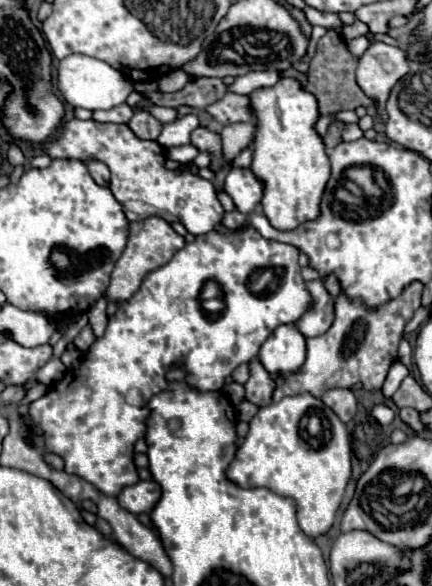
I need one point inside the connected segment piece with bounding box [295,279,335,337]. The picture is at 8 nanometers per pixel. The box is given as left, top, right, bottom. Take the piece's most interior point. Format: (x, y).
(318, 319)

